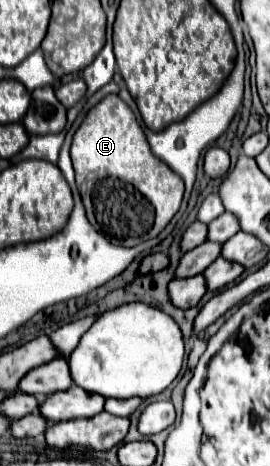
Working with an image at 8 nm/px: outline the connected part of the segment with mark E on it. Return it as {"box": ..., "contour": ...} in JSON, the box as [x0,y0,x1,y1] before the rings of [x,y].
{"box":[70,95,184,247],"contour":[[[118,95],[104,97],[88,111],[74,133],[70,153],[86,217],[110,243],[136,247],[160,235],[178,213],[184,195],[182,179],[150,151],[134,111]]]}

